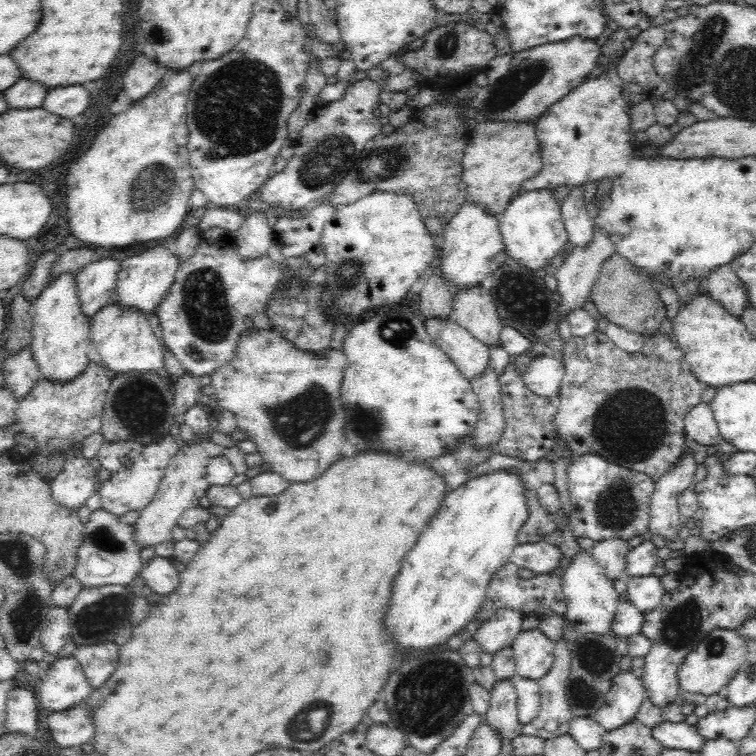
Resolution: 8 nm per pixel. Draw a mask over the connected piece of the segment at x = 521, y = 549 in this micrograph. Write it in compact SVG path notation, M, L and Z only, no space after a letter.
M544 540L530 544L518 543L509 558L509 562L518 569L528 568L535 575L553 573L559 560L559 548Z

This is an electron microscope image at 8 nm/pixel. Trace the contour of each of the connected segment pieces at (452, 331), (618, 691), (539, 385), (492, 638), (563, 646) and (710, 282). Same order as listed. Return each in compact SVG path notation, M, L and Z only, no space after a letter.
M429 318L424 322L429 338L445 352L466 379L470 380L484 372L489 362L486 344L451 318Z
M620 671L613 676L606 700L592 718L607 731L618 728L636 716L646 697L646 687L639 672Z
M546 348L530 360L528 370L522 374L525 385L540 396L551 397L559 392L564 376L564 364Z
M504 607L481 623L474 639L480 643L482 652L494 654L511 647L514 637L522 630L523 617L522 611Z
M560 637L555 642L554 658L548 672L538 679L540 694L541 694L541 706L538 716L530 722L530 724L523 725L521 733L523 735L532 735L542 737L544 740L550 737L560 736L569 732L569 724L575 717L571 711L566 698L566 679L568 678L571 669L571 644L564 637Z
M729 263L713 268L706 276L706 288L723 308L734 316L739 317L744 310L744 303L748 302L746 288L734 274Z

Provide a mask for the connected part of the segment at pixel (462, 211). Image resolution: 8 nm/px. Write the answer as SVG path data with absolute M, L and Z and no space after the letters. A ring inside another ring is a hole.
M467 200L457 208L443 231L445 241L439 270L442 270L444 277L454 285L456 291L462 287L480 284L491 274L494 256L505 248L497 215L486 211L480 203Z

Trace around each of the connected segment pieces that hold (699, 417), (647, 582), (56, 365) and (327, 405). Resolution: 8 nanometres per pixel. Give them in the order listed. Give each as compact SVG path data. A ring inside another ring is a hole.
M701 402L686 413L684 419L686 438L700 446L715 446L720 442L716 419L709 403Z
M654 575L627 576L625 594L626 600L643 613L656 608L661 598L666 594L660 583L660 578Z
M66 271L53 279L50 278L40 296L32 299L32 305L34 328L30 347L40 373L52 381L74 380L87 368L91 359L89 352L92 350L90 318L82 311L76 274Z
M252 328L252 330L246 330L238 338L238 343L235 344L233 354L234 356L232 356L230 362L226 362L224 366L216 368L210 374L214 392L213 404L217 404L220 410L226 410L226 412L230 412L234 416L237 430L241 430L246 435L246 440L256 445L261 459L268 464L272 472L282 475L290 483L305 483L314 477L319 477L335 460L338 460L342 456L342 447L347 441L344 428L346 426L346 411L344 411L344 405L342 405L342 399L340 399L340 388L347 366L344 351L330 347L326 349L326 352L322 352L322 354L313 354L312 351L304 351L296 348L292 342L289 342L284 336L276 333L273 329L259 330L258 328Z

